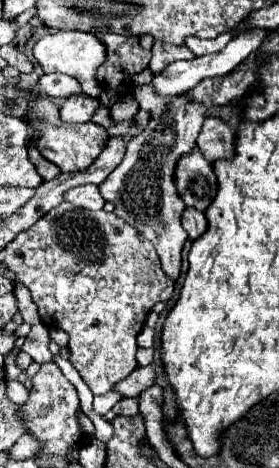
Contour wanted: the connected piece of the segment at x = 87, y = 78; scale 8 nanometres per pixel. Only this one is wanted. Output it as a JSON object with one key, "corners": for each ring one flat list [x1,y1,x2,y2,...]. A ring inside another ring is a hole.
{"corners":[[61,30,55,34,49,34,45,38,41,38,35,48,33,48,33,56,37,58,37,62,41,64,43,72,61,72,61,74,69,74,73,78,79,80,79,84,83,86,85,94,99,98,101,96,101,84,97,82,97,68,107,60,107,48,99,38,93,38,93,34,85,34,85,32,71,32,71,30]]}

